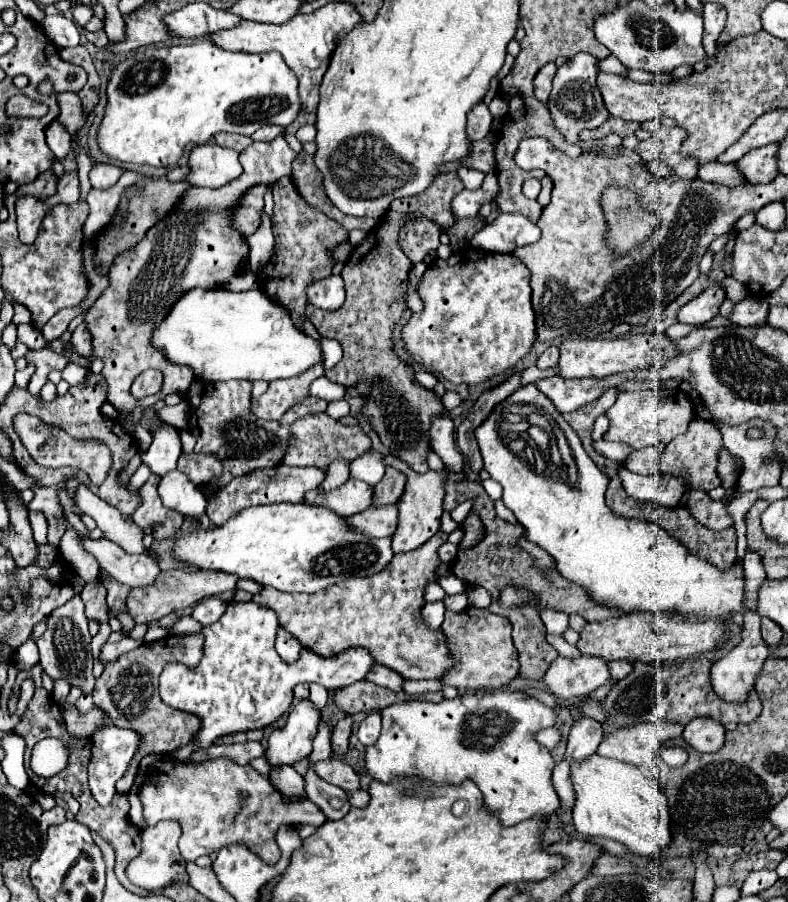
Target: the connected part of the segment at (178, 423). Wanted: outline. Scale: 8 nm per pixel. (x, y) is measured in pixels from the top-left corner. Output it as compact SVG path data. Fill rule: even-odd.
M182 400L174 406L165 406L157 411L157 418L163 421L170 421L173 426L180 430L189 427L189 403L187 400Z

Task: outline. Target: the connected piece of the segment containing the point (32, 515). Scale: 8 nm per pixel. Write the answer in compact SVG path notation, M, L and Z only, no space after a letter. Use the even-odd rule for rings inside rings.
M29 512L29 520L31 520L31 528L33 528L33 536L39 544L47 542L47 520L41 512Z

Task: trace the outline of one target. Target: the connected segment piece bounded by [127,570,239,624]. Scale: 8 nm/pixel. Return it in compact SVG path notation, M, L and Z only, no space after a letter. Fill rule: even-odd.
M167 570L161 572L157 582L149 588L135 588L129 592L127 596L127 614L135 620L135 624L151 624L155 620L161 620L163 616L171 614L171 612L183 612L185 608L193 606L195 602L215 596L215 594L223 594L229 590L235 590L237 584L237 576L225 574L225 572L201 572L195 570L189 574L189 570Z

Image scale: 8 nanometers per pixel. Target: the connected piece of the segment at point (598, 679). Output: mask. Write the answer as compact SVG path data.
M579 656L579 658L557 658L543 676L547 688L569 704L573 700L589 696L593 690L601 688L609 682L607 662L595 656Z

